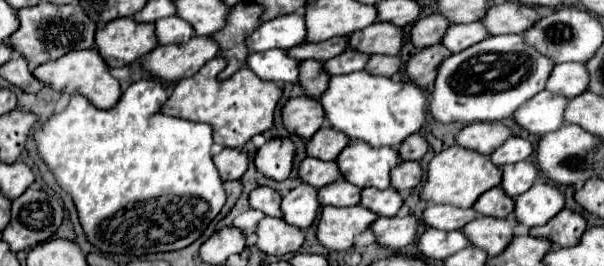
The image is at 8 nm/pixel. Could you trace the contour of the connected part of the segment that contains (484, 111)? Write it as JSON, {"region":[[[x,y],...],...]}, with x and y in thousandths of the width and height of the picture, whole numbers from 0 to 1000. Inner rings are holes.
{"region":[[[829,128],[829,135],[806,135],[806,150],[747,203],[730,248],[720,301],[720,338],[714,353],[710,414],[727,459],[823,459],[833,444],[849,436],[853,406],[879,376],[879,361],[902,338],[902,316],[912,286],[912,256],[919,256],[919,226],[899,211],[879,165],[869,165],[863,128]]]}

